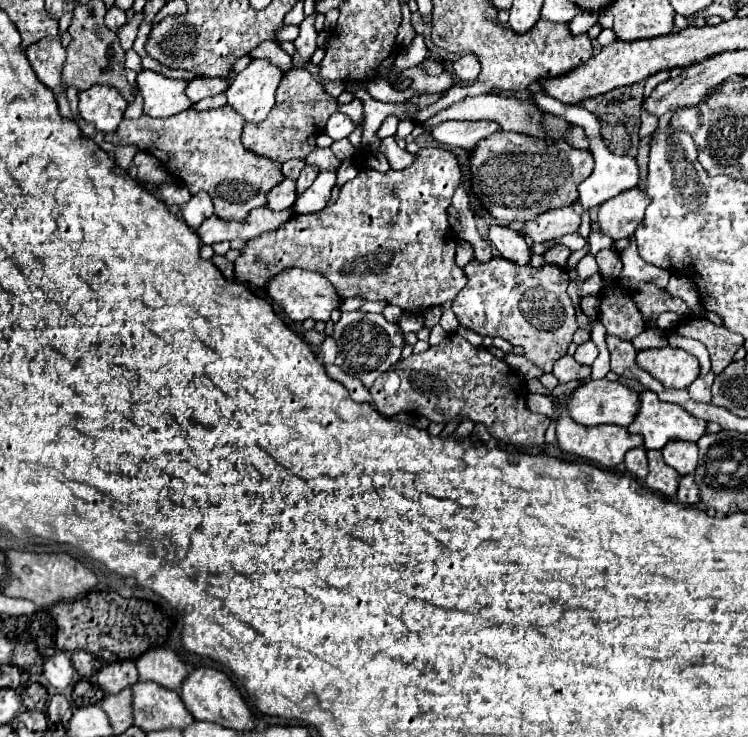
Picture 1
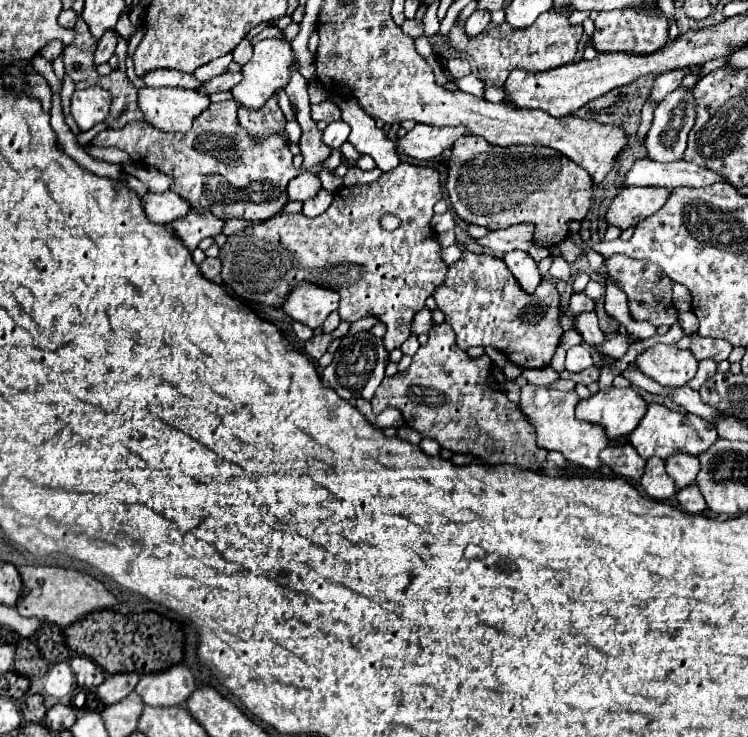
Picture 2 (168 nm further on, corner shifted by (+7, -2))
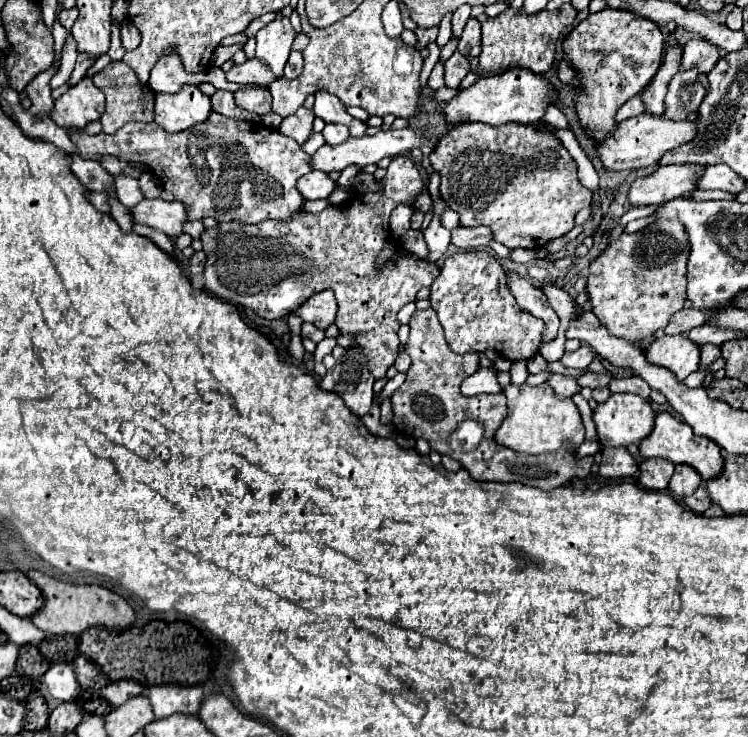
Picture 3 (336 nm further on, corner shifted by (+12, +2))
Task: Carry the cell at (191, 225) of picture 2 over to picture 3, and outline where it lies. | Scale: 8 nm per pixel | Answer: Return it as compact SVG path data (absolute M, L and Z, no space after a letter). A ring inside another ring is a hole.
M144 199L144 203L138 203L130 209L130 215L132 223L148 225L172 239L182 233L182 225L186 223L186 209L180 201L168 203L164 199ZM154 221L158 221L160 225L154 225Z

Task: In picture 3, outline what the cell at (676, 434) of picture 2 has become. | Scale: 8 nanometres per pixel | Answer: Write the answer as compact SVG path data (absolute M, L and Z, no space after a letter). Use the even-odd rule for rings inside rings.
M670 413L656 415L656 425L654 425L652 433L640 443L640 455L644 459L662 457L662 459L668 459L676 465L690 465L700 473L700 477L704 481L716 479L716 475L720 475L720 471L724 469L724 459L720 455L720 447L716 447L716 443L712 443L710 439L694 435L694 431L686 423L676 421Z

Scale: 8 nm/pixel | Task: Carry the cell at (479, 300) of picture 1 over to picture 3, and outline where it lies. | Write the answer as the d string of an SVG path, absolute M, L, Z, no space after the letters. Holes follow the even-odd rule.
M466 251L448 257L430 287L430 303L440 317L448 345L456 353L494 349L498 355L518 361L532 359L542 341L544 323L518 307L508 291L506 271L486 251Z

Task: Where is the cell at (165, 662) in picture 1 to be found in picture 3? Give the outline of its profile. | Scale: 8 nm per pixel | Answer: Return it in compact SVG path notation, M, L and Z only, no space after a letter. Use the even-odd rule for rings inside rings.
M156 685L146 687L144 695L150 699L156 719L166 719L174 713L198 715L204 701L202 687L180 687L180 685Z

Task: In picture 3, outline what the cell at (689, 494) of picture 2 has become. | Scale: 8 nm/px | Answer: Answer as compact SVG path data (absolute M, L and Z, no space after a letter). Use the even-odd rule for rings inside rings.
M704 485L698 487L698 489L694 491L694 495L686 497L684 503L686 503L694 513L704 513L704 511L708 511L710 505L712 505L712 501L708 499L708 491L706 491Z

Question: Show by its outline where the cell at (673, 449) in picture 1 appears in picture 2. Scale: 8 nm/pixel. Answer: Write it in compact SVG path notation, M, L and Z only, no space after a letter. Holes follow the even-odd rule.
M671 455L669 459L665 459L665 471L669 471L675 487L683 489L685 485L695 481L695 475L699 471L699 459L693 455Z

